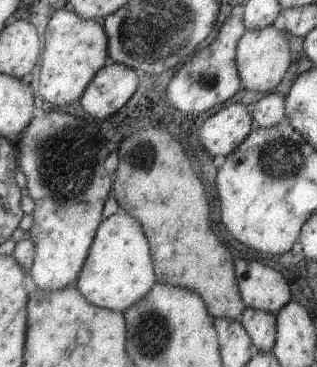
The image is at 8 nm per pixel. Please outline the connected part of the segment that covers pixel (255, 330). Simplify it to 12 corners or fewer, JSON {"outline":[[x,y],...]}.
{"outline":[[244,306],[238,319],[254,351],[271,351],[276,317]]}

